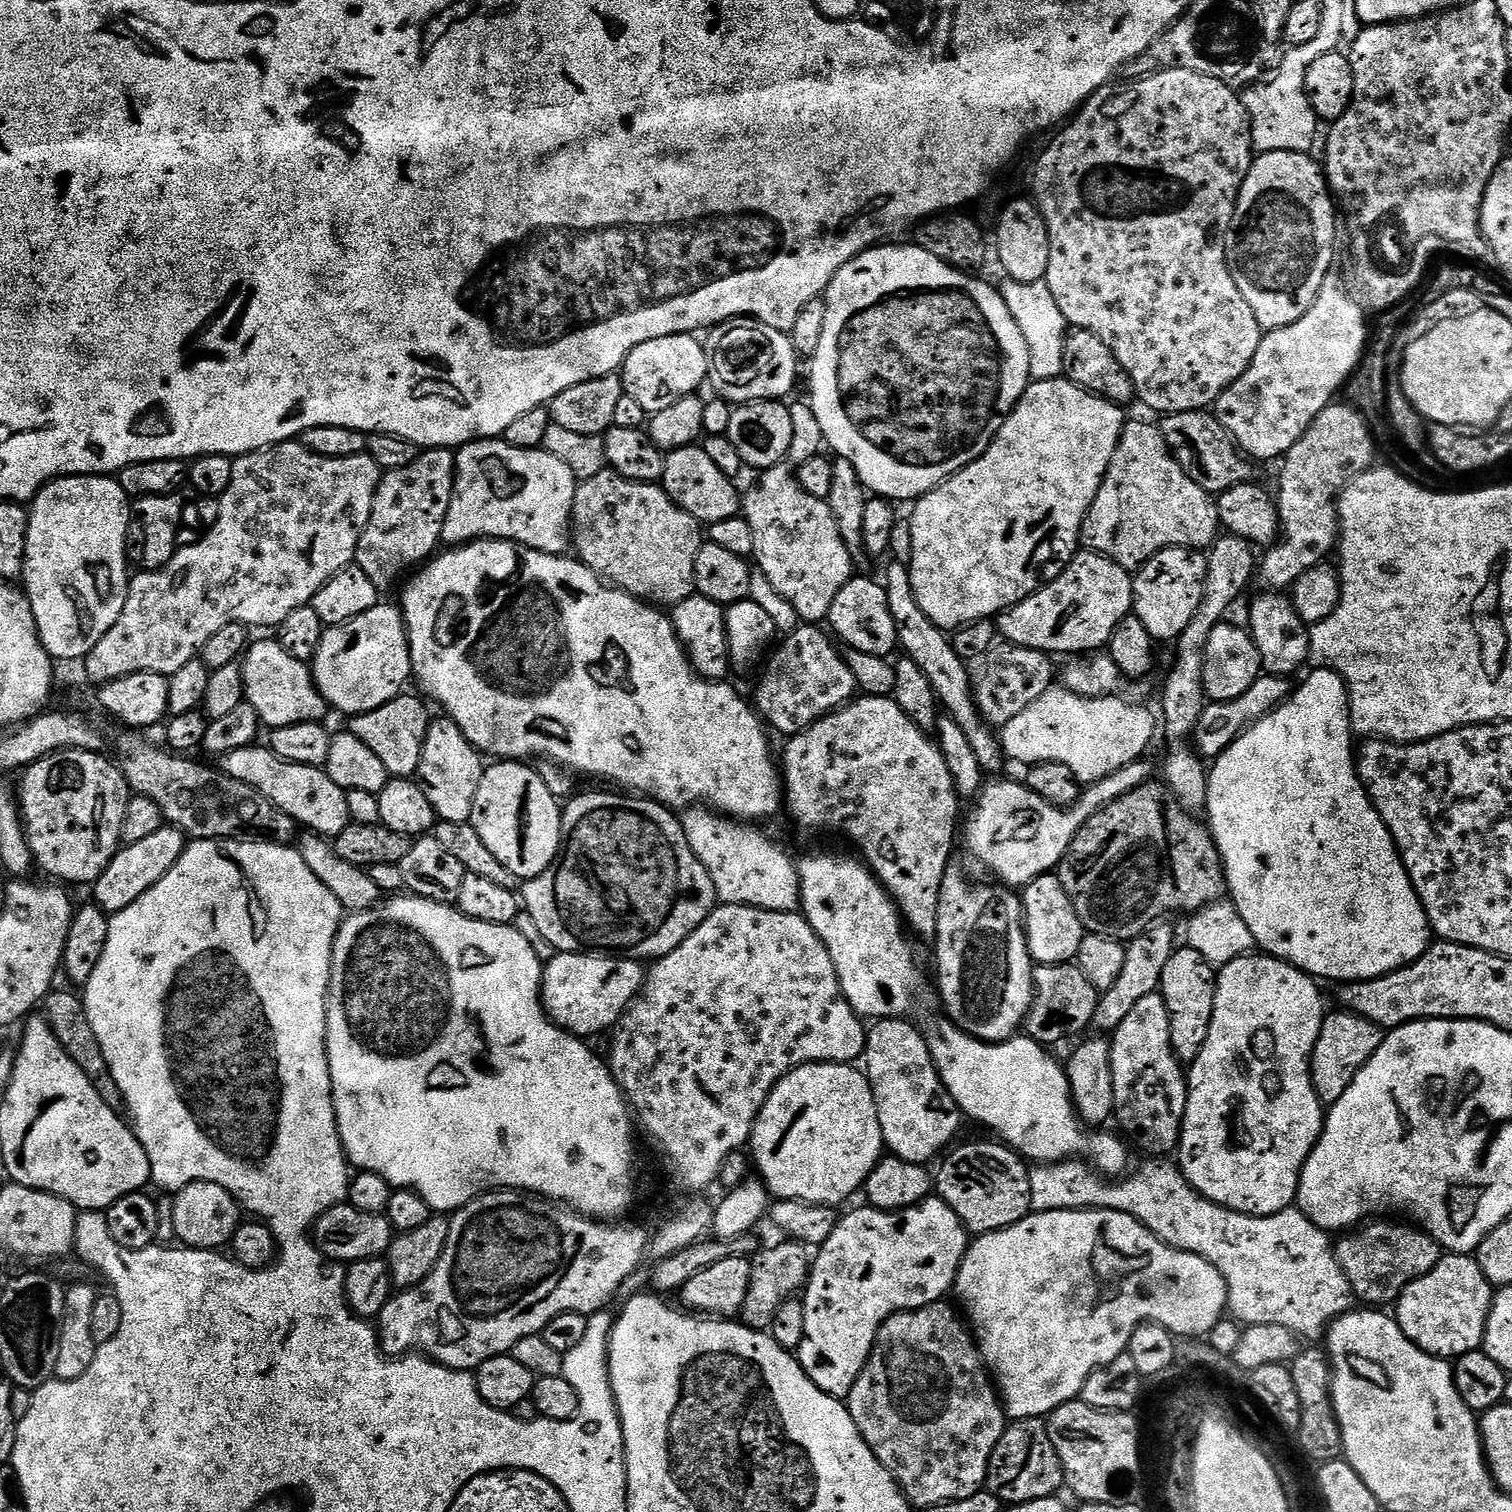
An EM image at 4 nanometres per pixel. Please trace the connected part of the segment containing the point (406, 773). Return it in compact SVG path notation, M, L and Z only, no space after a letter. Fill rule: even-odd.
M408 695L395 696L390 702L386 702L386 706L378 706L378 710L353 716L346 724L347 731L352 732L354 738L362 741L382 761L382 766L386 766L389 777L392 778L416 776L418 762L422 762L422 746L426 742L426 730L430 723L429 705L419 695Z

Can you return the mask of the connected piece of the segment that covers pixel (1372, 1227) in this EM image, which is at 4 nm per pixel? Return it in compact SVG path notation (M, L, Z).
M1376 1218L1365 1223L1341 1235L1334 1244L1338 1266L1342 1266L1346 1282L1350 1282L1352 1295L1364 1306L1395 1305L1409 1282L1430 1274L1430 1270L1438 1266L1442 1255L1440 1244L1429 1232L1411 1223L1395 1224L1384 1219L1388 1218Z

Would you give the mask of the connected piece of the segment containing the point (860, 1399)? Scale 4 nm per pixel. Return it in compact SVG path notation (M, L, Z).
M948 1302L922 1306L909 1312L896 1312L878 1330L878 1338L874 1342L870 1358L862 1374L858 1374L858 1382L854 1382L854 1390L850 1390L846 1398L848 1413L854 1418L860 1433L864 1435L864 1441L868 1443L870 1450L878 1458L878 1462L882 1462L882 1466L890 1470L890 1474L899 1482L900 1489L904 1491L904 1497L916 1510L927 1510L930 1506L970 1498L974 1494L985 1491L990 1458L994 1454L994 1446L998 1446L1006 1427L1006 1413L994 1391L993 1381L984 1367L984 1362L980 1359L980 1351L976 1347L973 1333L962 1319L961 1313L957 1312L948 1305Z

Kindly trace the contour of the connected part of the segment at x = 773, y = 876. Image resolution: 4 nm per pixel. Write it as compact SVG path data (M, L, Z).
M693 806L683 813L682 823L690 850L706 866L714 882L720 904L737 904L775 912L794 912L800 908L800 869L752 822L741 822L717 814L707 806Z

